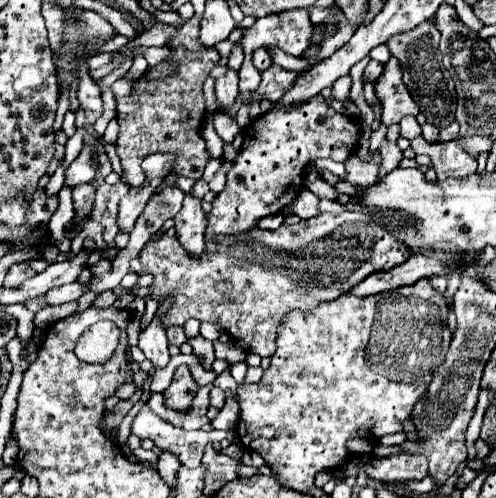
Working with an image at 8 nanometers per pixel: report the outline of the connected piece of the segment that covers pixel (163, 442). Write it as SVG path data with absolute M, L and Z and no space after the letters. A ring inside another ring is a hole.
M147 406L137 414L131 426L131 434L139 436L141 440L151 438L161 450L173 450L175 456L179 456L179 462L187 468L197 468L203 458L203 450L208 442L222 442L230 437L233 430L181 430L167 422L163 422L159 416L155 416Z

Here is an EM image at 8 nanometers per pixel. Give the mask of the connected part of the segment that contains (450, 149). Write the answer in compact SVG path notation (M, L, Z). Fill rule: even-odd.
M441 142L439 150L435 150L435 170L437 170L437 180L447 180L447 178L465 178L477 172L477 160L469 156L461 146L455 142Z

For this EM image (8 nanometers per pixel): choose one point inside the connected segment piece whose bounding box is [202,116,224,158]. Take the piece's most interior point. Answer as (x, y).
(214, 144)

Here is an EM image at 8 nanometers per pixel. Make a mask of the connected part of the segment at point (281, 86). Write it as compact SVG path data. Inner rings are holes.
M271 66L267 72L261 72L261 84L259 84L257 92L263 98L277 102L279 96L283 96L283 92L287 92L287 88L291 88L295 76L299 76L299 74L301 72L289 72L281 66Z

